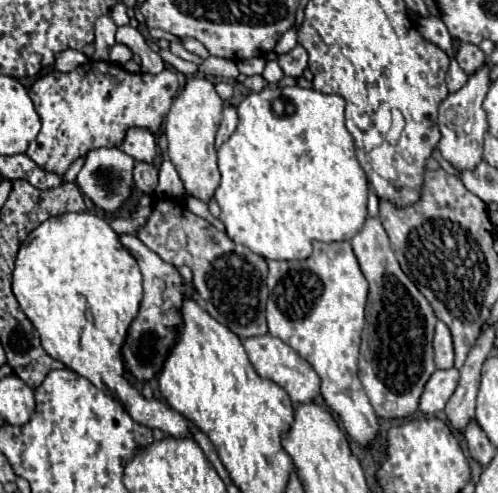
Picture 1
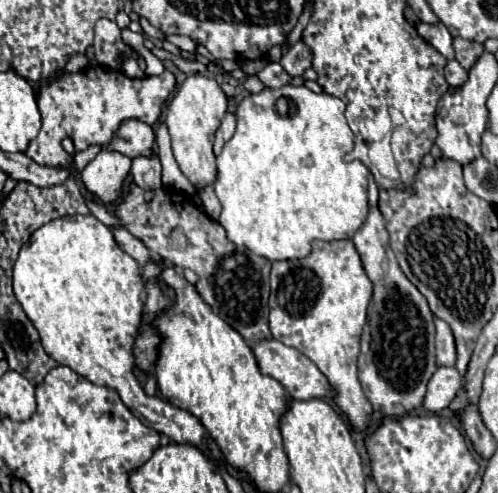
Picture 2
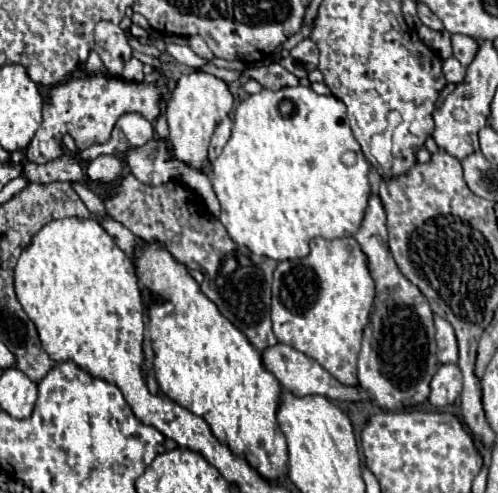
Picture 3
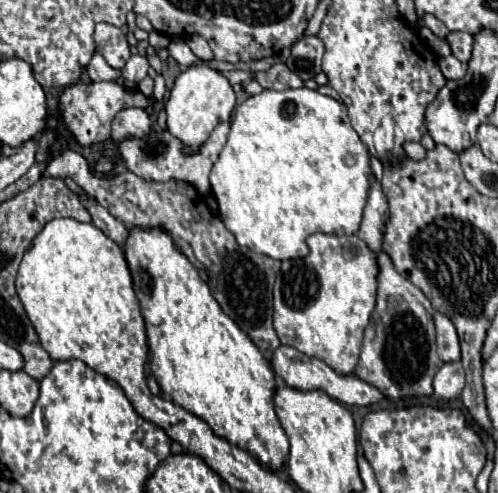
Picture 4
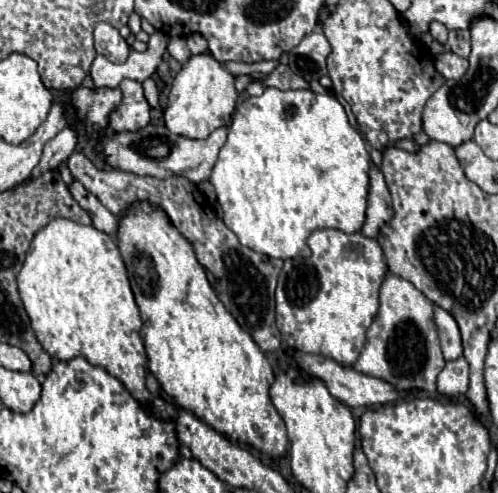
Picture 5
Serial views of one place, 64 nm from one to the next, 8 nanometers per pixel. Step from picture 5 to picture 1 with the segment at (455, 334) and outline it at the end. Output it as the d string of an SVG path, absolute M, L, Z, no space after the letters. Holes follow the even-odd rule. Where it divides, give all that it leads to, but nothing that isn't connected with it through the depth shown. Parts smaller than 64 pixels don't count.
M444 322L436 324L434 334L434 362L436 368L452 368L454 366L454 350L452 350L452 336Z

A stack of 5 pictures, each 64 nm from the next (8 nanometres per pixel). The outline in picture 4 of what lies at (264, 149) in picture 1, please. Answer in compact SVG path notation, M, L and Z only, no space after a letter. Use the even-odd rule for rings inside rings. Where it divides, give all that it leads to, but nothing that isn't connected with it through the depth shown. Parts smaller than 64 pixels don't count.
M304 86L296 88L296 90L292 90L292 88L282 90L282 92L262 90L260 94L250 96L240 106L236 106L232 128L230 128L230 134L228 134L228 142L226 142L224 150L220 152L220 158L212 166L210 184L212 184L214 196L220 204L220 218L224 220L224 226L236 236L236 242L240 246L246 246L246 248L250 248L258 254L266 254L266 256L276 258L276 260L296 260L296 258L308 256L306 238L310 234L324 232L324 234L336 234L336 236L350 236L350 234L358 232L360 222L362 222L362 212L364 212L364 206L366 206L366 198L368 198L368 190L370 190L370 154L368 154L366 146L360 142L354 128L350 126L350 118L346 114L346 108L344 108L342 102L338 102L330 96L322 96L316 90L310 90L310 88L304 88ZM346 154L354 156L352 166L348 166L344 162Z

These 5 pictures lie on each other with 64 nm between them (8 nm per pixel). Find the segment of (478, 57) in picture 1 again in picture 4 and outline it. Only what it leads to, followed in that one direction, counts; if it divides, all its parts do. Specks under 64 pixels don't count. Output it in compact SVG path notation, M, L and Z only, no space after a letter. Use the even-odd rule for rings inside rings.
M450 32L446 40L450 42L452 54L460 62L468 62L470 60L470 56L472 56L472 42L474 42L474 36L472 34L466 34L466 32Z

